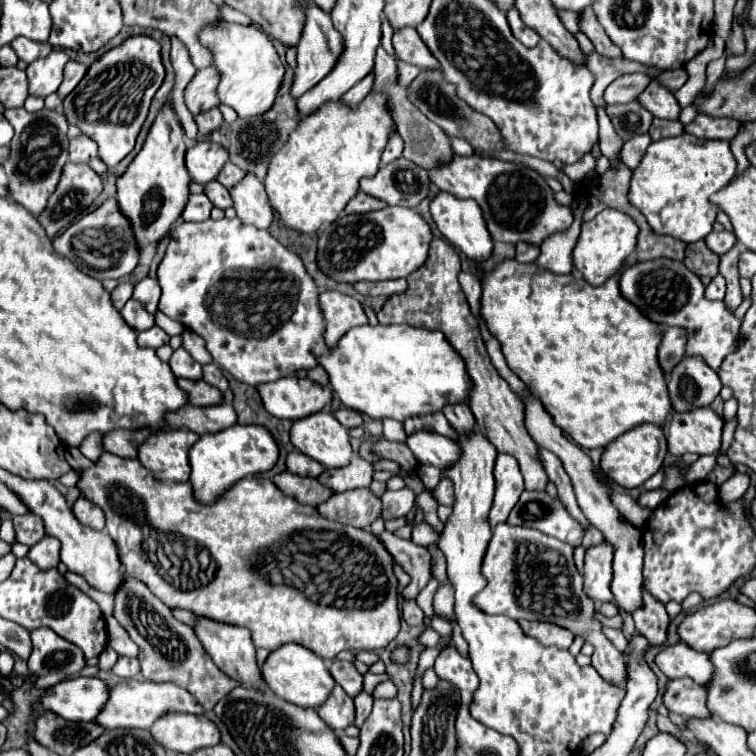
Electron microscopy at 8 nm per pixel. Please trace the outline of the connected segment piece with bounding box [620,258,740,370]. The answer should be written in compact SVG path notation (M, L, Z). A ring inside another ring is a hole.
M656 258L628 266L620 276L620 292L630 300L648 320L670 328L678 326L688 332L686 356L702 356L702 360L718 370L724 356L734 352L740 336L740 320L726 310L724 302L710 302L704 298L704 284L682 262L670 258Z

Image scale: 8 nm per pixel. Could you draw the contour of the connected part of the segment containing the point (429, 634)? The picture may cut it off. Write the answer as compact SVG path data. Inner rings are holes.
M426 627L419 637L419 643L425 647L436 646L440 643L440 635L431 627Z

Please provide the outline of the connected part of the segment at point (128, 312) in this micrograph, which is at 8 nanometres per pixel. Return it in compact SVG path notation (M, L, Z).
M128 300L126 306L120 310L120 314L122 314L124 322L126 322L130 328L134 328L136 332L148 330L148 328L154 326L154 316L152 316L150 312L146 312L146 310L142 308L142 304L136 302L136 300Z

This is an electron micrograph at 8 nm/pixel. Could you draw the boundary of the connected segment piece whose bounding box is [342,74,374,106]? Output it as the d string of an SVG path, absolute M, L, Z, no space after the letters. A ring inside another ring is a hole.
M366 76L364 80L360 80L352 90L348 90L344 96L342 96L342 102L346 106L358 106L370 92L372 92L372 84L374 84L374 76Z

